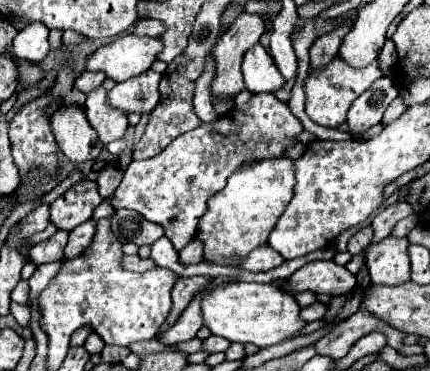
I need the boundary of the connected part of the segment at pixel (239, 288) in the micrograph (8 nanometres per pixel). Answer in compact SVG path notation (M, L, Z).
M230 283L226 287L214 289L202 299L204 325L210 327L212 335L220 335L234 343L254 343L256 347L270 347L286 339L298 337L306 327L300 319L300 305L284 289L270 283Z

